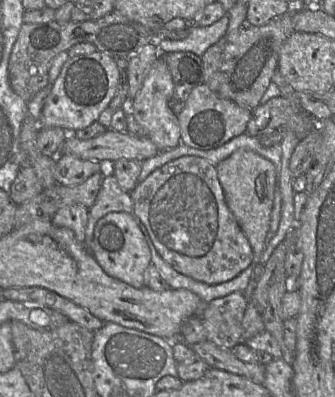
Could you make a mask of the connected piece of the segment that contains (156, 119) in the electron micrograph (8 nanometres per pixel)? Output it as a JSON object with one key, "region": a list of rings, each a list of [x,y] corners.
{"region":[[[159,56],[145,78],[140,91],[128,103],[136,121],[143,127],[146,136],[152,140],[160,152],[175,148],[181,144],[178,116],[171,109],[173,93],[174,83],[171,73],[163,57]]]}

